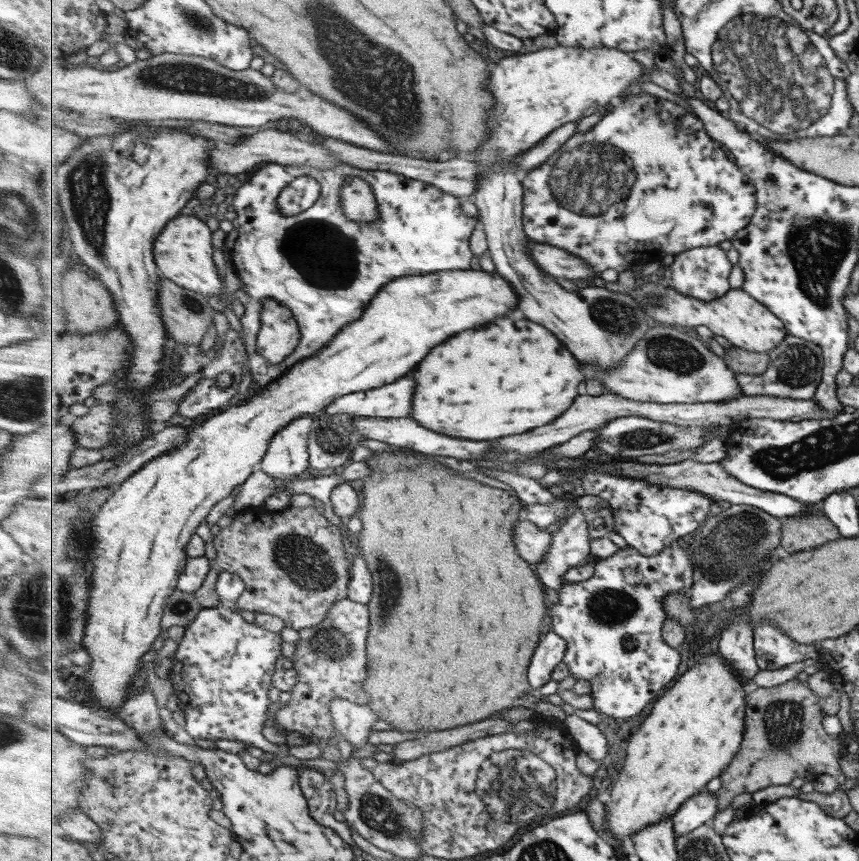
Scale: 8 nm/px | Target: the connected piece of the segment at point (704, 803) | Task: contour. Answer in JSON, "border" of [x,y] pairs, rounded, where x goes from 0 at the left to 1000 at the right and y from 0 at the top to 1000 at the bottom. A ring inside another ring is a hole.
{"border":[[[823,918],[799,930],[799,934],[785,947],[785,964],[788,971],[799,971],[830,952],[838,942],[838,934],[836,922]]]}

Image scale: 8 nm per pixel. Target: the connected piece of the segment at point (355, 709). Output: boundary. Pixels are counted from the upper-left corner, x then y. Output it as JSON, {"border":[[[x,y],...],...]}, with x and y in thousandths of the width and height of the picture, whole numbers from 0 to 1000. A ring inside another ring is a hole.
{"border":[[[398,810],[389,811],[386,827],[392,847],[414,870],[431,863],[433,844],[445,835],[430,819],[418,819]]]}

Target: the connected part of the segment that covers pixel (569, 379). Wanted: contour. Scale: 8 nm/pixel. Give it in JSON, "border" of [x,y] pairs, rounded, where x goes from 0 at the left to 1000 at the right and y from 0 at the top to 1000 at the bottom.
{"border":[[[580,369],[575,376],[561,381],[561,383],[542,383],[540,388],[531,388],[529,393],[524,393],[524,397],[510,402],[510,407],[505,407],[505,411],[501,411],[501,416],[496,416],[496,420],[491,420],[489,430],[484,432],[484,441],[487,441],[487,458],[484,458],[484,467],[482,467],[482,485],[496,495],[496,497],[505,497],[510,499],[510,504],[519,504],[519,506],[529,506],[529,509],[540,509],[540,511],[580,511],[594,504],[610,504],[617,502],[622,497],[643,492],[650,484],[654,483],[669,467],[675,459],[680,458],[680,448],[682,444],[682,434],[678,427],[678,420],[673,420],[668,416],[668,411],[652,397],[652,393],[640,386],[636,379],[629,379],[619,372],[594,372],[594,369]]]}

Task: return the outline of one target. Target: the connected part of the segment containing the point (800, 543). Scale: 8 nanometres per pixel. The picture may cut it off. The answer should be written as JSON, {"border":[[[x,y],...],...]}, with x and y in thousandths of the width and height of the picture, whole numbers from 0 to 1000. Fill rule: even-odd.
{"border":[[[943,585],[943,595],[942,599],[935,602],[916,602],[912,625],[912,640],[915,645],[952,638],[963,631],[976,628],[979,624],[974,612],[966,606],[966,603],[958,599],[955,587]]]}

